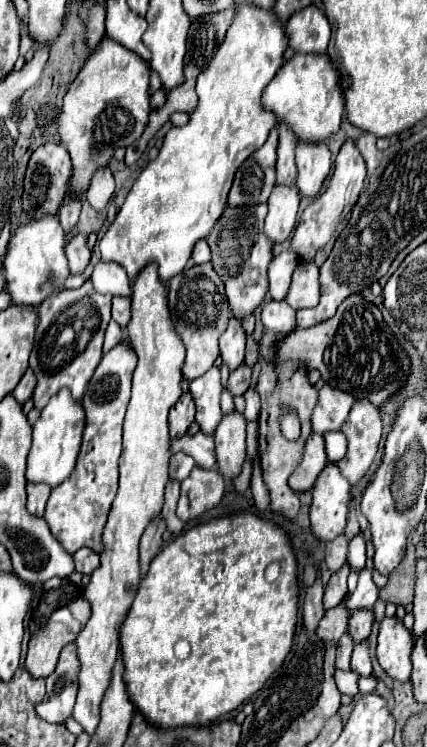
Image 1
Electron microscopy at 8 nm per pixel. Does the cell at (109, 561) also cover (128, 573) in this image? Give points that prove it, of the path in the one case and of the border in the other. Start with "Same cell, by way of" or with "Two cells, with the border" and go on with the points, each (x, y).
Same cell, by way of (124, 562)

